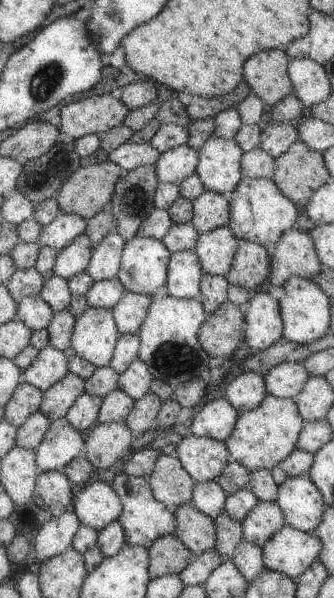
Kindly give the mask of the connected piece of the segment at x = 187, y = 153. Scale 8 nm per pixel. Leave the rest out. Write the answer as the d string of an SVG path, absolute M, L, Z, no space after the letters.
M179 145L160 153L160 157L152 167L155 178L160 183L179 185L195 173L198 158L199 153L187 145Z

